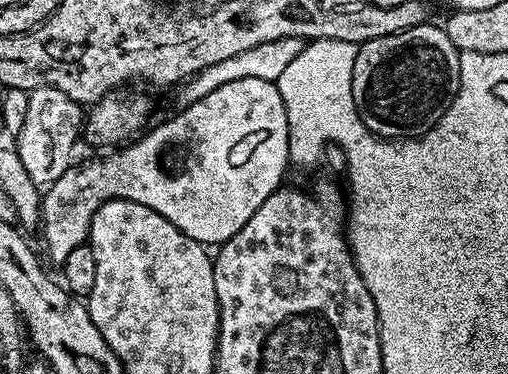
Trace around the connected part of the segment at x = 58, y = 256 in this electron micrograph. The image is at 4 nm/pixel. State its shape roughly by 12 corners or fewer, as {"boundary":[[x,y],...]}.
{"boundary":[[232,80],[42,195],[47,254],[110,198],[228,242],[280,189],[276,83]]}

